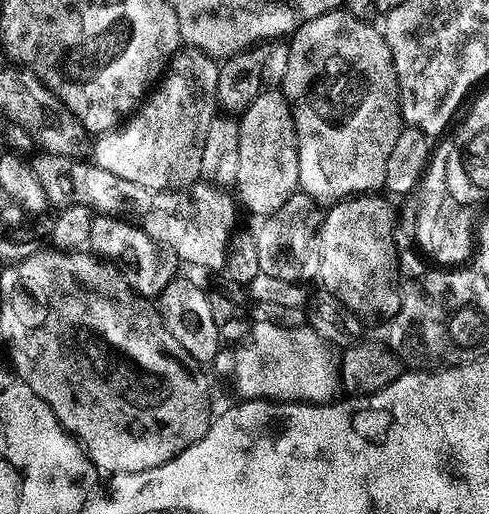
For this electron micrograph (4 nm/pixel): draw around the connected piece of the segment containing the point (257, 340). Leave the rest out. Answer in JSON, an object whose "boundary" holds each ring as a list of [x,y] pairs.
{"boundary":[[[265,319],[254,321],[249,334],[233,350],[232,376],[240,397],[250,401],[306,402],[309,405],[324,405],[336,399],[340,391],[340,365],[334,347],[329,345],[318,333],[308,326],[295,329],[271,324]]]}

